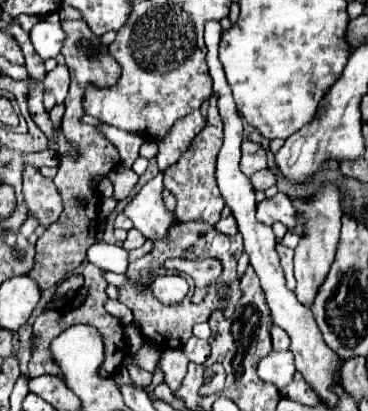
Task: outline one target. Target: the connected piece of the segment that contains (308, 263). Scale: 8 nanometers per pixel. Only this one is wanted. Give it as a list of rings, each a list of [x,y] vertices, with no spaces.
[[[333,184],[325,186],[313,200],[301,202],[293,200],[293,206],[299,210],[299,214],[305,218],[305,238],[299,242],[295,248],[295,278],[297,278],[297,288],[295,296],[301,304],[311,306],[323,280],[327,278],[327,272],[333,264],[335,258],[335,248],[339,242],[339,230],[341,230],[341,206],[339,206],[339,192]]]

